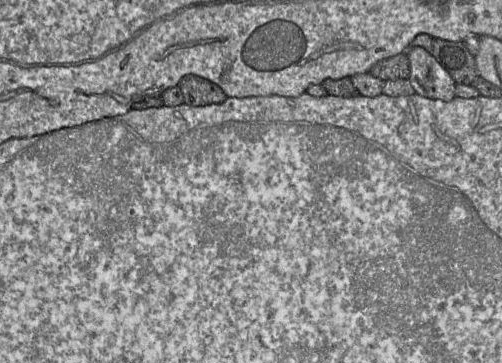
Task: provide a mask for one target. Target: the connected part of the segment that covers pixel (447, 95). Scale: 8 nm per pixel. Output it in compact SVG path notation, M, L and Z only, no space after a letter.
M410 47L405 53L410 61L408 79L417 95L442 101L456 97L456 82L431 53L423 47Z

